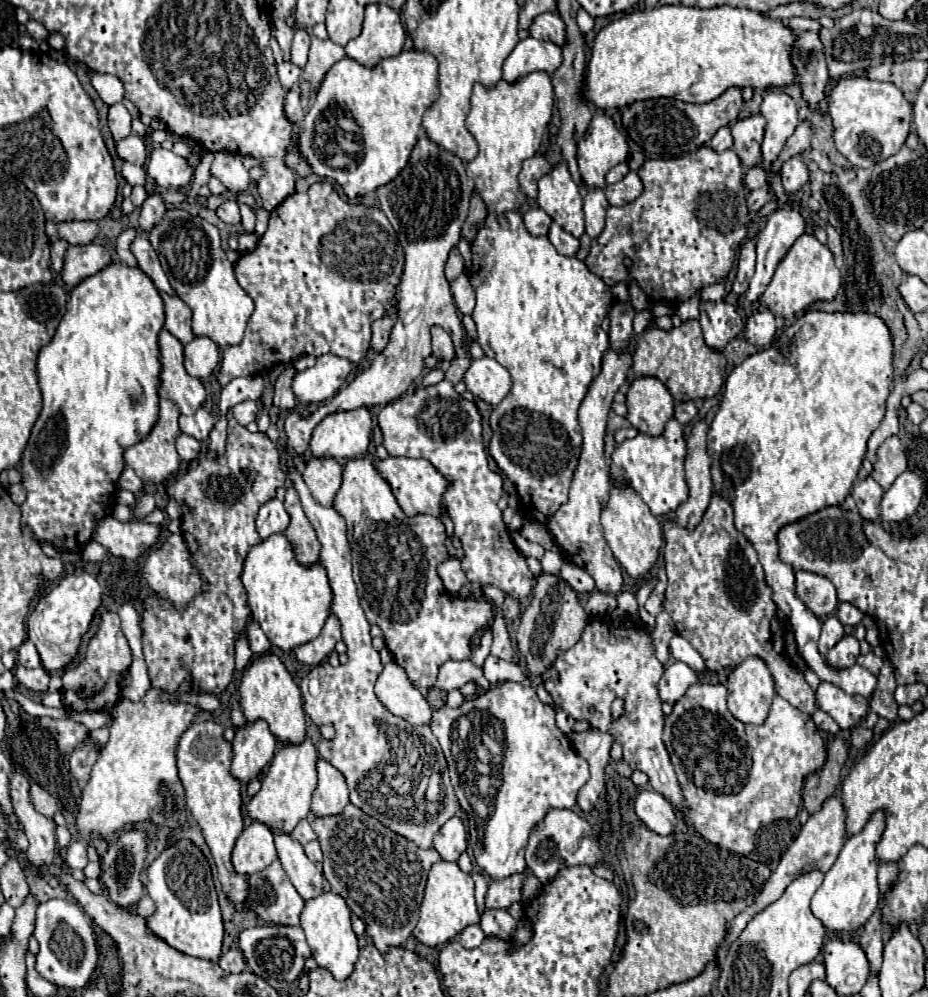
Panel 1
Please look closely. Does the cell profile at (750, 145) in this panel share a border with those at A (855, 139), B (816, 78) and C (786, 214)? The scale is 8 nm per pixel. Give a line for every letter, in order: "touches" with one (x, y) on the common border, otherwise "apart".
A: apart
B: apart
C: apart

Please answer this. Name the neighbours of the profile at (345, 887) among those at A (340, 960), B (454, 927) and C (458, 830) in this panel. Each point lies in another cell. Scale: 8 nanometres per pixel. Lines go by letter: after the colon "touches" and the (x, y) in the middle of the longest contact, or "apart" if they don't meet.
A: touches (343, 898)
B: touches (423, 894)
C: touches (437, 852)

